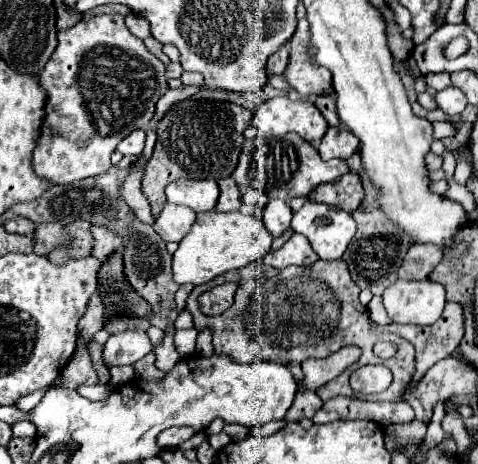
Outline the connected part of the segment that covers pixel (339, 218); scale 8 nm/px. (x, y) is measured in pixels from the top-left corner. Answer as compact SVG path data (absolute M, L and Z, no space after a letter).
M307 200L291 222L293 232L303 234L321 260L337 260L355 236L355 220L349 212Z

